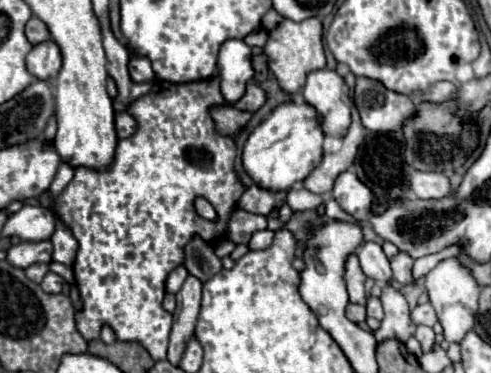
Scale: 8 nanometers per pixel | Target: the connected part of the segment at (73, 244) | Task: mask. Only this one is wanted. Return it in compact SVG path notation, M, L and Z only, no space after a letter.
M54 215L54 217L56 217L56 231L54 231L52 239L50 239L52 245L54 245L52 259L72 267L74 259L76 259L76 253L78 253L78 241L74 239L70 227L58 215Z

